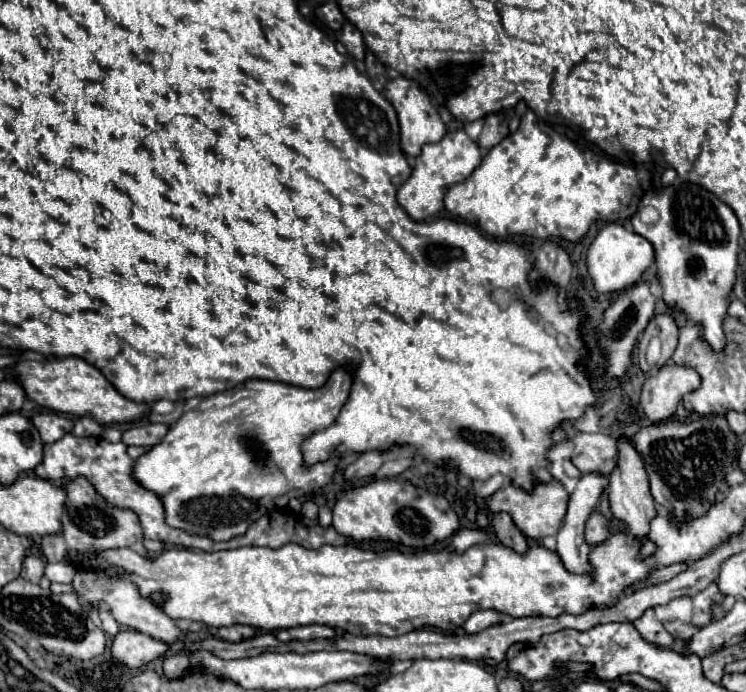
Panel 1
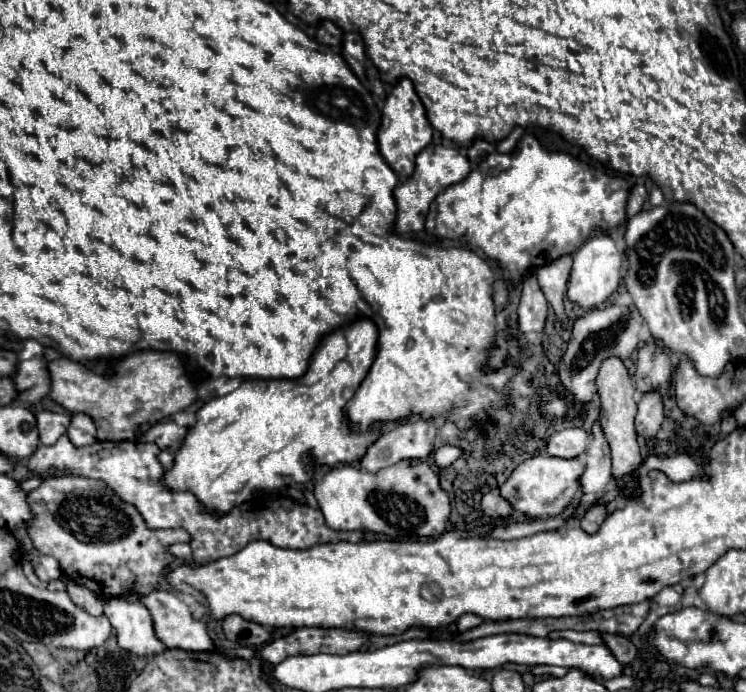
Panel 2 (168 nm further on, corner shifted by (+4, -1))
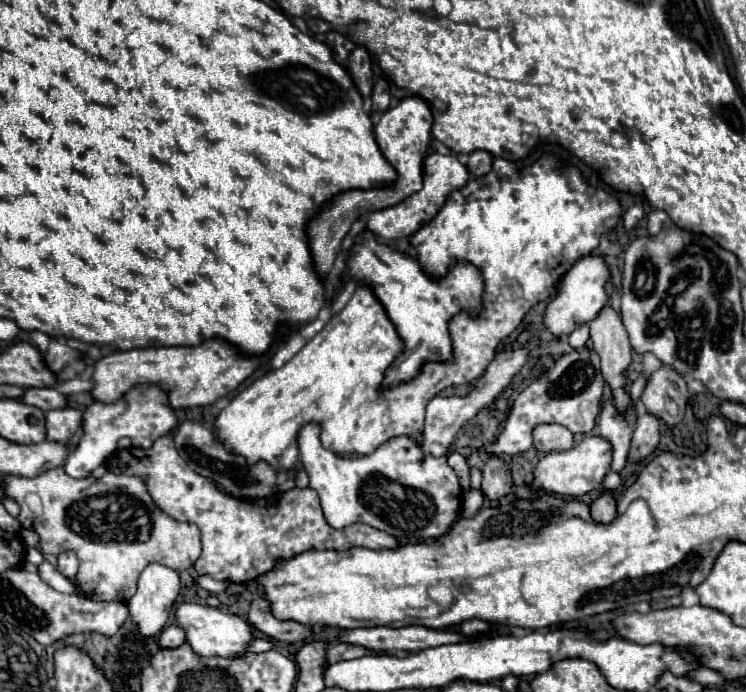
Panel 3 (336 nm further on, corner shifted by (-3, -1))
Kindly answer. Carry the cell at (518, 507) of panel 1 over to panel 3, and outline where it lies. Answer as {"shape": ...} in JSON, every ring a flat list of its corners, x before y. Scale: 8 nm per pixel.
{"shape":[[586,436,580,444,566,452,550,452,546,454,532,472,532,482,528,484,532,492,548,490,562,496,584,496,590,490,596,490,606,472,610,470,610,444,598,436]]}

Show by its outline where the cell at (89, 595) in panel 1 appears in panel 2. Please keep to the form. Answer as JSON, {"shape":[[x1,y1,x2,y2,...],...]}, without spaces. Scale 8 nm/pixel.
{"shape":[[153,590,143,596,143,602,153,616,157,638,167,648,183,648,189,652,215,648,207,624,203,620,195,620,175,592]]}

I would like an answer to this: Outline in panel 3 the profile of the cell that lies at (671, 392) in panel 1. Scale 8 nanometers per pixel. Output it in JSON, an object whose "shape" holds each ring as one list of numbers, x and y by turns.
{"shape":[[646,412,640,414,636,420,636,430,632,436,632,448,630,448,630,460,642,460,648,458,660,440,660,418]]}

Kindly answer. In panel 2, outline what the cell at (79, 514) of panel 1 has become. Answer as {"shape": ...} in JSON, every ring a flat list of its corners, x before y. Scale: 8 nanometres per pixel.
{"shape":[[55,476,27,494,33,520,25,524,33,546,41,554,55,556,63,574,91,590,97,598,149,594,161,572,175,562,167,552,171,544,191,542,183,528,151,530,135,506,123,502,99,480,85,476]]}

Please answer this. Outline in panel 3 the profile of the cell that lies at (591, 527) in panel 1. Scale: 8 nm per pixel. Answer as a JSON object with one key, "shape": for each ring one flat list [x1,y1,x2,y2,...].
{"shape":[[604,492,590,504,590,514,594,522,600,524,610,524,616,516,616,500,610,496,610,492]]}

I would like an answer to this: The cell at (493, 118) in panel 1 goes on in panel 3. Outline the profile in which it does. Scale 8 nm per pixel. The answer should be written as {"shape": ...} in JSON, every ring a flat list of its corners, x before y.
{"shape":[[476,150,470,154,470,160,468,160,468,170,474,174,474,176,484,176,488,174,492,168,492,154,486,152,486,150]]}

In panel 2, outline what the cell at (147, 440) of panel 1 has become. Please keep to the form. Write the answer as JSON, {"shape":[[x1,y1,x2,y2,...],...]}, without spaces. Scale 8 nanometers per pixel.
{"shape":[[173,420,159,422,151,426,139,440,141,442,155,442,161,450,167,450,171,454,177,454,179,446,183,444,183,438,187,436,187,426,177,426]]}

